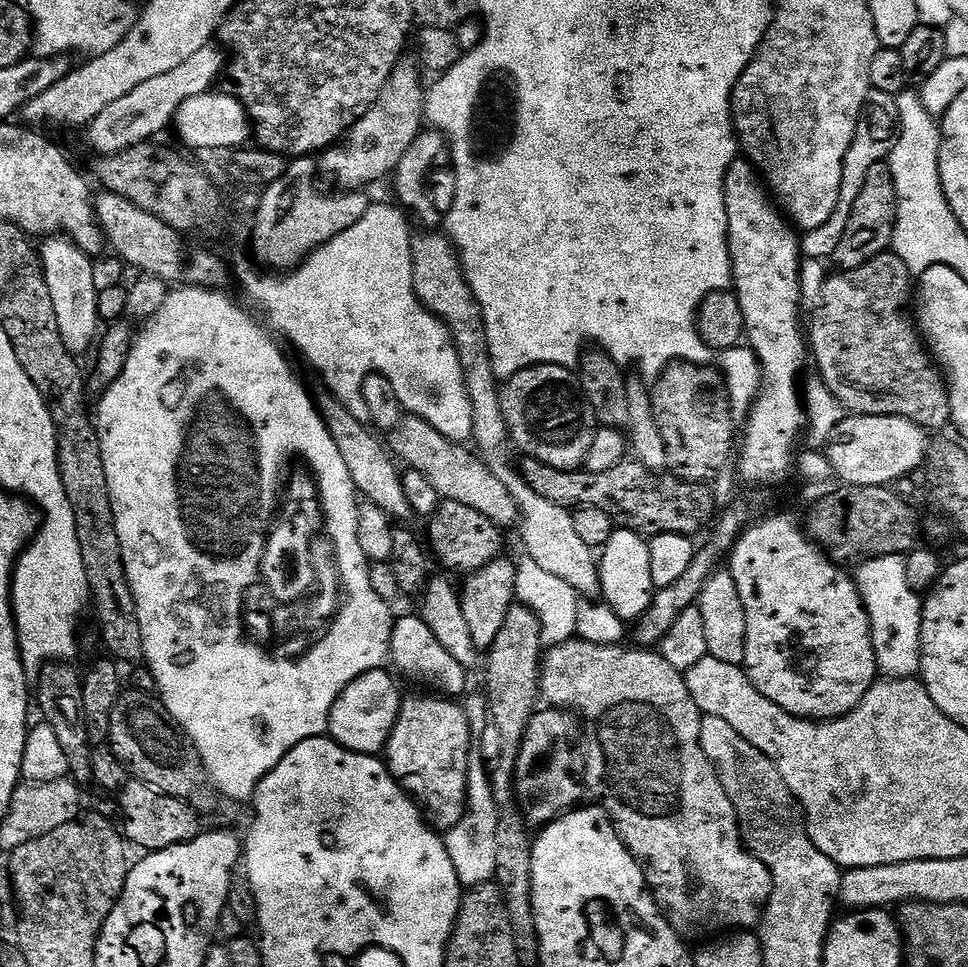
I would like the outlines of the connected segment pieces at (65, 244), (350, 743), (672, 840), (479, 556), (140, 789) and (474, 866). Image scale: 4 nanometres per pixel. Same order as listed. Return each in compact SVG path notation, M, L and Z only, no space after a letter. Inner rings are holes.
M63 235L45 239L38 248L40 263L44 266L46 286L50 286L50 298L54 302L54 315L58 318L58 334L66 344L66 350L81 354L98 340L96 327L102 324L98 314L98 292L94 286L94 260Z
M375 668L372 672L362 674L350 682L334 702L332 713L328 715L331 739L351 752L383 753L387 749L388 739L392 737L401 703L402 695L388 670Z
M573 638L562 642L560 645L549 647L543 653L540 665L540 694L553 708L563 708L575 714L582 721L582 759L584 761L584 774L582 783L589 793L597 796L599 807L608 813L621 840L627 846L632 856L640 863L640 868L644 872L644 881L649 886L654 899L660 906L661 912L668 917L675 932L681 938L689 941L696 940L699 936L715 937L715 932L720 932L723 928L729 930L752 930L760 923L760 917L764 915L764 908L768 904L768 899L772 893L772 875L770 870L758 859L751 855L744 847L743 840L740 839L740 823L736 821L736 811L718 778L716 768L706 758L702 750L700 741L700 718L701 710L690 698L690 690L686 686L684 676L670 662L666 662L660 657L659 651L645 650L640 646L624 648L615 644L591 644L579 638Z
M441 500L436 513L427 521L427 547L431 555L440 559L440 564L449 573L464 572L471 574L486 567L490 562L501 559L504 548L505 533L490 518L482 518L478 510L470 510L470 506L462 506L462 502Z
M129 779L128 783L119 789L118 796L120 796L120 816L124 819L122 835L129 845L137 844L138 847L144 848L140 850L145 853L157 852L175 844L185 844L202 831L201 817L189 804L156 792L141 780Z
M469 757L467 774L467 810L464 818L450 828L443 837L447 854L454 863L461 887L476 887L491 883L495 879L497 868L497 830L500 821L500 810L494 802L492 784L488 778L486 764L476 757Z

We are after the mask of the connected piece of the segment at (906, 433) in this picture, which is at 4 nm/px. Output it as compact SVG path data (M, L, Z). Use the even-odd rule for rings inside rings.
M845 415L835 426L826 445L826 455L835 479L845 485L891 486L896 480L911 477L926 459L930 443L925 429L897 416Z

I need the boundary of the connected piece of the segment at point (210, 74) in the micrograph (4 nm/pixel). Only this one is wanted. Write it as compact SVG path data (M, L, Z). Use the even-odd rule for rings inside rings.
M215 43L207 44L198 54L192 55L186 62L181 62L175 70L166 70L166 74L158 74L158 78L150 78L142 82L126 94L126 98L118 98L118 102L110 102L98 118L87 125L88 144L100 156L113 156L133 148L138 144L151 141L164 127L171 125L176 112L186 102L186 98L198 98L198 94L213 91L215 82L226 68L226 56Z

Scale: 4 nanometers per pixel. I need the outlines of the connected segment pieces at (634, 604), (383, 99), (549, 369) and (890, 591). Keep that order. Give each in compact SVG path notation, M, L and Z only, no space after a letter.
M616 528L598 556L600 592L603 603L625 622L635 622L652 605L654 585L650 574L649 541L628 528Z
M401 63L390 74L386 86L382 86L368 113L352 125L343 141L344 148L333 146L319 157L319 175L323 179L325 176L333 180L335 187L340 190L364 190L369 187L367 184L383 176L391 177L410 142L414 142L425 127L425 99L426 88L420 85L419 74L410 65Z
M535 364L532 368L524 368L510 379L503 381L500 389L500 405L511 443L517 444L524 451L525 457L567 472L579 469L583 465L590 450L590 442L594 442L596 437L598 425L590 406L584 401L580 381L573 369L563 368L557 364Z
M873 556L865 559L855 569L854 579L864 600L864 609L868 611L879 675L889 680L913 679L920 670L922 596L910 590L910 582L906 582L904 556Z

